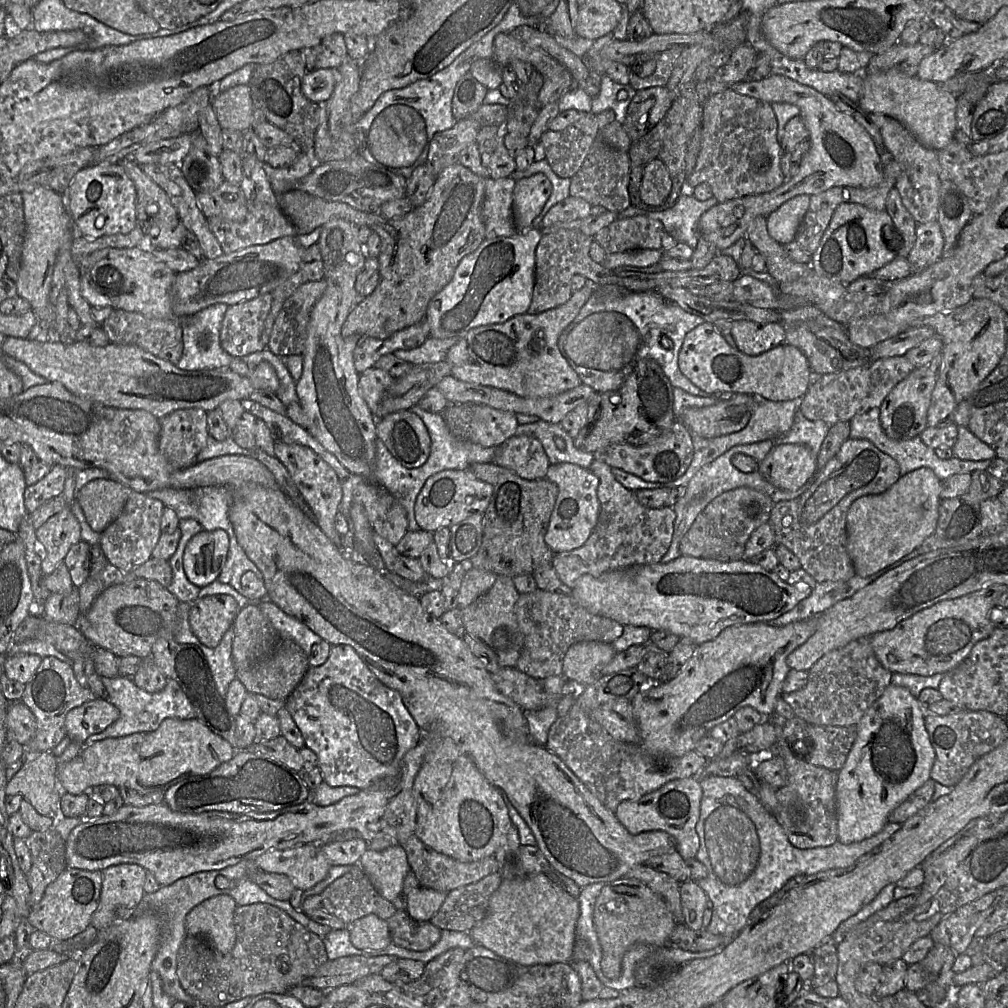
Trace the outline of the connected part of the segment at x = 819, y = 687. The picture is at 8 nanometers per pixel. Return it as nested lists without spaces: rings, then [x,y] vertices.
[[[859,637],[843,647],[834,649],[823,655],[809,670],[807,684],[800,690],[785,693],[780,698],[793,709],[795,716],[810,725],[820,726],[852,726],[857,725],[867,709],[883,694],[891,684],[892,672],[885,669],[872,649],[870,637]]]

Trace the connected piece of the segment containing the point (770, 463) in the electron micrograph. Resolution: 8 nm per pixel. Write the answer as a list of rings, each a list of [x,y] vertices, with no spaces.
[[[775,444],[758,470],[775,487],[795,491],[816,476],[817,455],[806,445]]]

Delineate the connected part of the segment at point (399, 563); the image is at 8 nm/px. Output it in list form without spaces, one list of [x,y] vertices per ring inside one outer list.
[[[374,532],[374,541],[385,564],[384,572],[393,572],[412,582],[431,578],[424,571],[419,558],[402,555],[386,539]]]

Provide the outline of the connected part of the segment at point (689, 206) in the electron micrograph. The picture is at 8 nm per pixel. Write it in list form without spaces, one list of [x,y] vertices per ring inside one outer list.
[[[684,194],[672,208],[661,212],[649,212],[647,217],[662,222],[665,231],[678,243],[685,243],[695,250],[700,237],[699,220],[717,203],[719,202],[714,195],[708,200],[699,201],[694,196]]]

